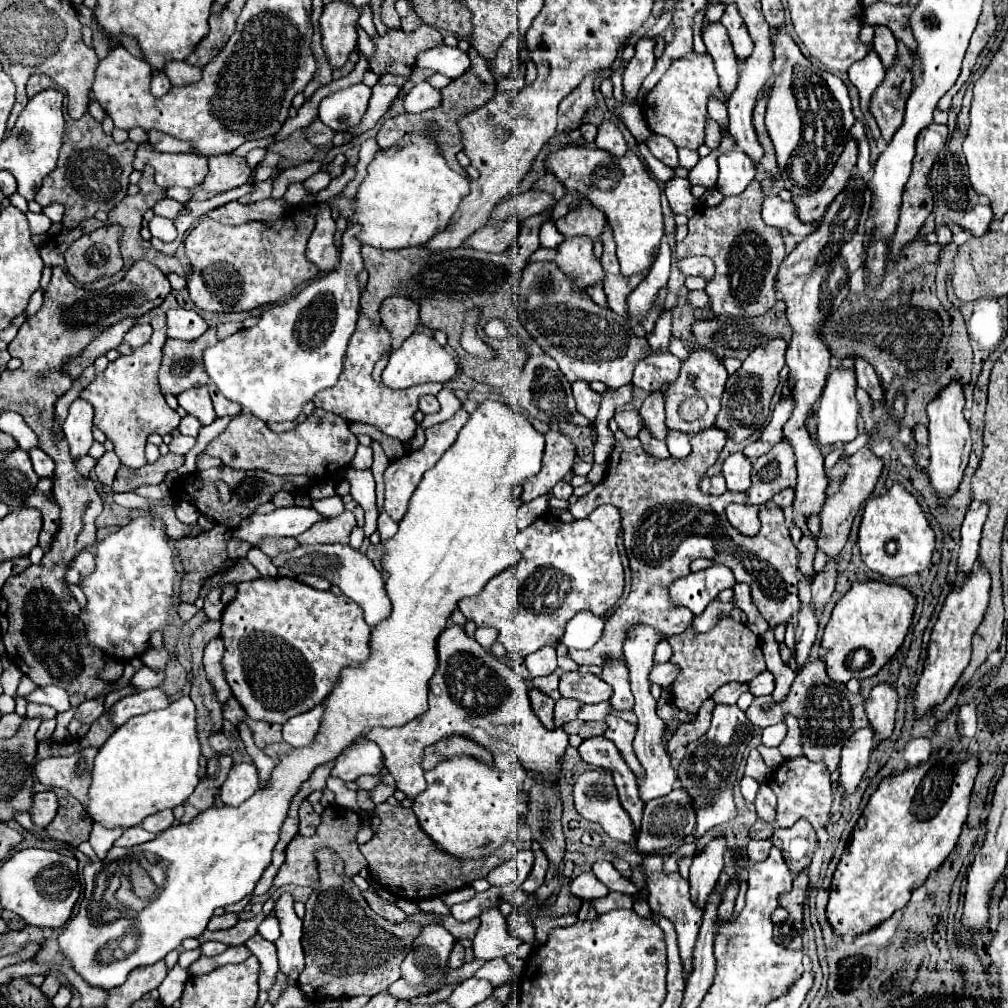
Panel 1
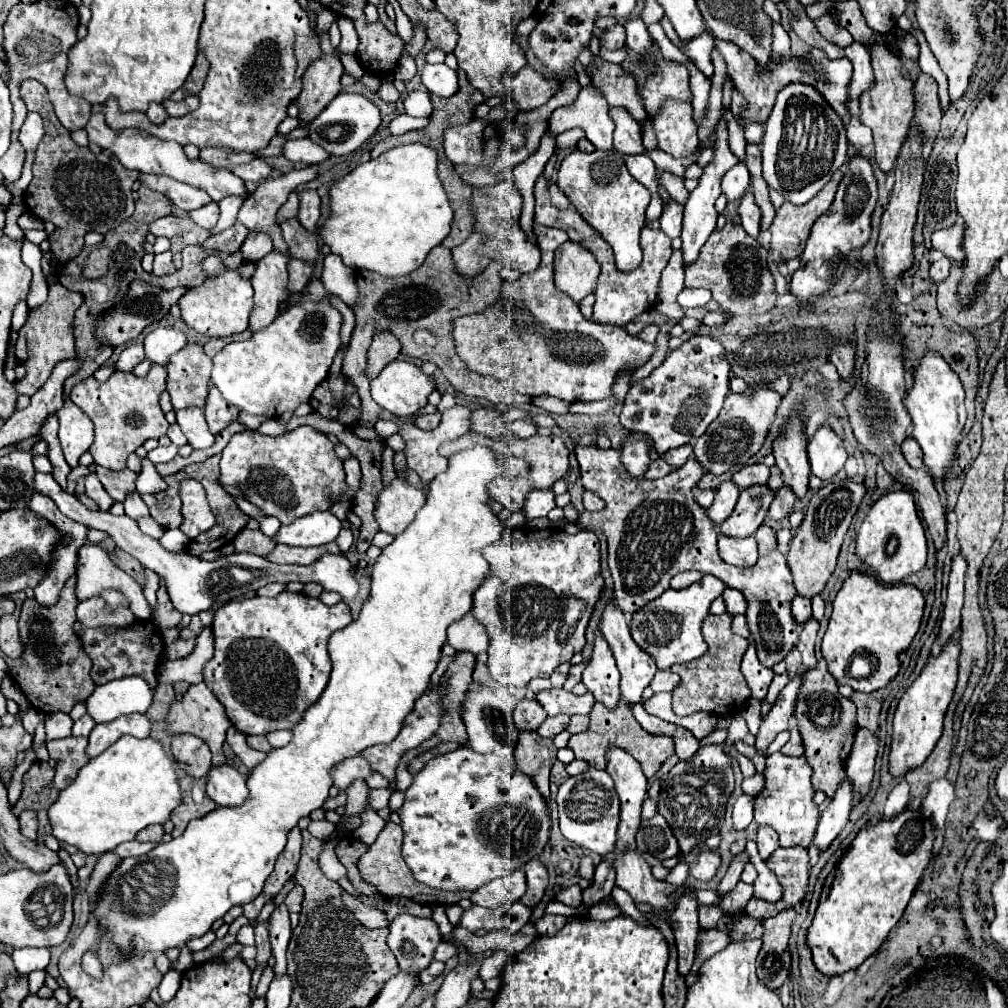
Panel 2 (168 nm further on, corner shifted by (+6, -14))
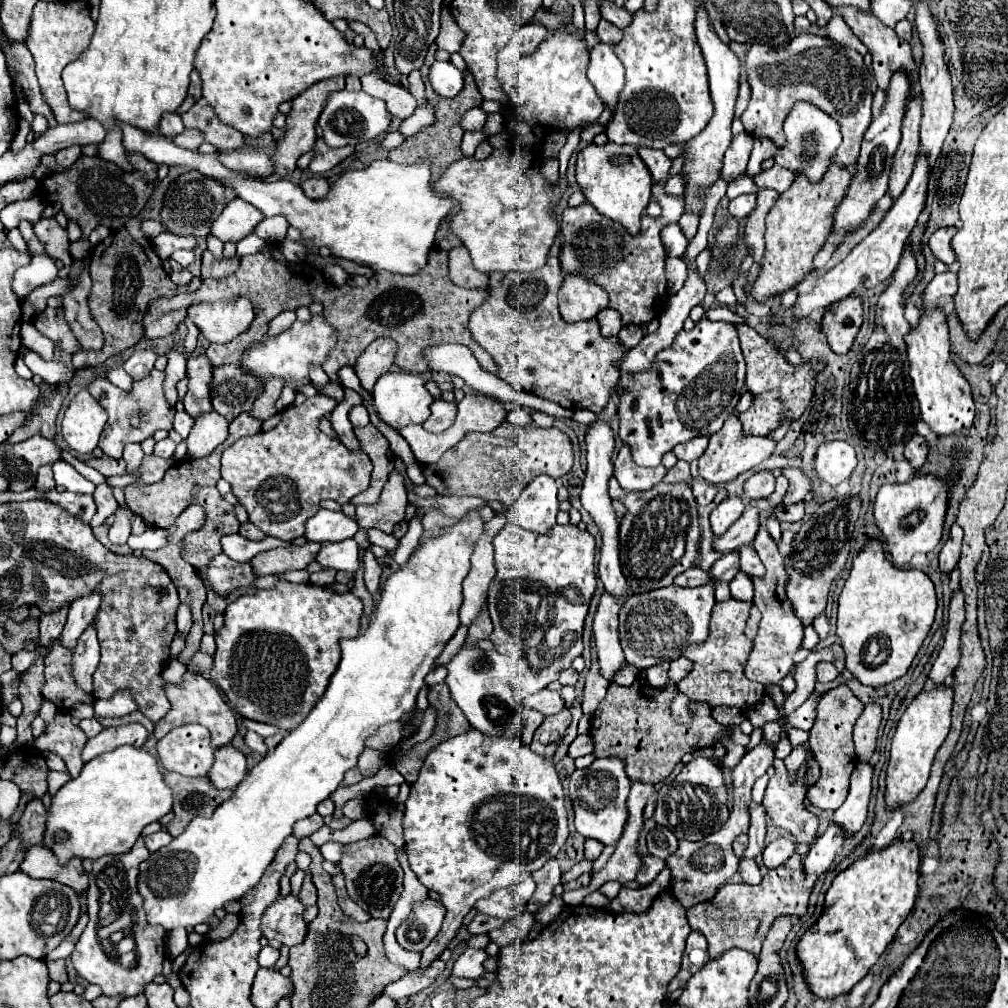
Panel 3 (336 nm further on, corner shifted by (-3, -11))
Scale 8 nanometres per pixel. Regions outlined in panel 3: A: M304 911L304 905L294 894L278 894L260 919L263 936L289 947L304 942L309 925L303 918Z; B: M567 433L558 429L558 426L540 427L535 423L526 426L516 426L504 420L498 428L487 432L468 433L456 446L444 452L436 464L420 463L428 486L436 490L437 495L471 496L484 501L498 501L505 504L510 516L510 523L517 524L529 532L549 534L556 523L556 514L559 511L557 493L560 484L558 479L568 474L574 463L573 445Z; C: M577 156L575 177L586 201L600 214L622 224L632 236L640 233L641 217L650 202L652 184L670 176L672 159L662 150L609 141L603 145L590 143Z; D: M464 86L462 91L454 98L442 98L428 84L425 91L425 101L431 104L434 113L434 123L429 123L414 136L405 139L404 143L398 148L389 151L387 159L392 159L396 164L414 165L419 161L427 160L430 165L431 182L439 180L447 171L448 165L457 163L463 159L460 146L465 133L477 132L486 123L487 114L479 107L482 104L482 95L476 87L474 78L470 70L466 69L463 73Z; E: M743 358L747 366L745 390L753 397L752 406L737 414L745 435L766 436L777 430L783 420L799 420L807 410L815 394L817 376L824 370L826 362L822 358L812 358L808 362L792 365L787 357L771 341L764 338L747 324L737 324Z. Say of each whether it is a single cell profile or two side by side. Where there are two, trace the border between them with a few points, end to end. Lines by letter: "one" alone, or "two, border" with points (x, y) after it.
A: one
B: two, border (557, 480), (547, 474), (539, 474), (507, 507)
C: two, border (637, 147), (637, 153), (651, 175), (653, 182)
D: two, border (478, 107), (474, 106), (463, 114), (459, 125), (465, 132)
E: one

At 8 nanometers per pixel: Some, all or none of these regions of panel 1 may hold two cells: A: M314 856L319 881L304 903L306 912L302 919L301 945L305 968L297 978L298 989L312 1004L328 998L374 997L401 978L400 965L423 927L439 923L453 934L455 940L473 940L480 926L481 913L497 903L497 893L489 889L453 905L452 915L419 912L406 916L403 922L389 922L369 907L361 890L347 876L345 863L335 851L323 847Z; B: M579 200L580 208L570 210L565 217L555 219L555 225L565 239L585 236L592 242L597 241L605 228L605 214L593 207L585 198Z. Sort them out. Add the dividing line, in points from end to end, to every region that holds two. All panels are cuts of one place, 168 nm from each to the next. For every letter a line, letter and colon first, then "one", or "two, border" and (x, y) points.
A: two, border (451, 916), (462, 921), (474, 917), (479, 918)
B: one

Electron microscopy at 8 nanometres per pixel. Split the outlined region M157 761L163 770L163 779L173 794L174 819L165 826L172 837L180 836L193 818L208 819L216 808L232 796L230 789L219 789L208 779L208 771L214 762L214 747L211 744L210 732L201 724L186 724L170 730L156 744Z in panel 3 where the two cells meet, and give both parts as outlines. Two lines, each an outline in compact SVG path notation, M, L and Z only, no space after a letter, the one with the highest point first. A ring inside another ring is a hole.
M186 724L170 730L158 739L156 751L162 770L182 776L207 776L214 762L210 732L201 724Z
M163 770L163 779L173 794L174 819L165 826L172 837L180 836L193 818L211 817L233 794L230 789L216 788L208 775L188 777Z

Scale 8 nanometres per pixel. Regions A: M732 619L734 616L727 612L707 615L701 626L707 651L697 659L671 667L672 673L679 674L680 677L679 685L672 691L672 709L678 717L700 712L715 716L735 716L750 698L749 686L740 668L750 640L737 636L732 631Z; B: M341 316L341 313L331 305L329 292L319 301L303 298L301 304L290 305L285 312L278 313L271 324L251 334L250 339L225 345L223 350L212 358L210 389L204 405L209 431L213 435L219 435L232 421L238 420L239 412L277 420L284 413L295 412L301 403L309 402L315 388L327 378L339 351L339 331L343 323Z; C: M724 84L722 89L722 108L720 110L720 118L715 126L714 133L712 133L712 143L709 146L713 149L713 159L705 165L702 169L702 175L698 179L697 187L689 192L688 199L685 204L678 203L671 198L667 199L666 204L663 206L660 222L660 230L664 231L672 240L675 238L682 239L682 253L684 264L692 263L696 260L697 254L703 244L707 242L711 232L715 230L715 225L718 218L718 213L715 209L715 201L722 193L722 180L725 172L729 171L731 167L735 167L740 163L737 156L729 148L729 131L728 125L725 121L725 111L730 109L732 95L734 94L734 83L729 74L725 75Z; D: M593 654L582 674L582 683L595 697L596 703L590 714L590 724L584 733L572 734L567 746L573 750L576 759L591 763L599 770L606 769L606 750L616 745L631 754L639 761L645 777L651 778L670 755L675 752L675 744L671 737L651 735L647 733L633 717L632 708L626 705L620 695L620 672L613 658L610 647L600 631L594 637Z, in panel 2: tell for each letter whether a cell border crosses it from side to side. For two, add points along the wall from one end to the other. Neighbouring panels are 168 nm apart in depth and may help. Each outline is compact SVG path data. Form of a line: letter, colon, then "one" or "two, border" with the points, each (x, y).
A: one
B: two, border (210, 386), (213, 385), (225, 401), (240, 411)
C: two, border (684, 204), (682, 221), (680, 237)
D: two, border (621, 699), (616, 704), (616, 707), (611, 710), (600, 702), (596, 702)

